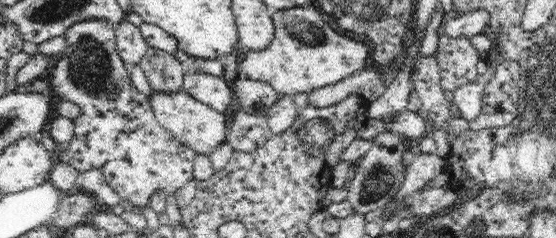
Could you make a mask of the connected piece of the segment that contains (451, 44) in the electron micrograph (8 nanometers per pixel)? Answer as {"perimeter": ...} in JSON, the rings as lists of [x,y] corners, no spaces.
{"perimeter":[[[442,36],[434,53],[441,68],[441,85],[447,94],[483,78],[483,58],[468,38]]]}

